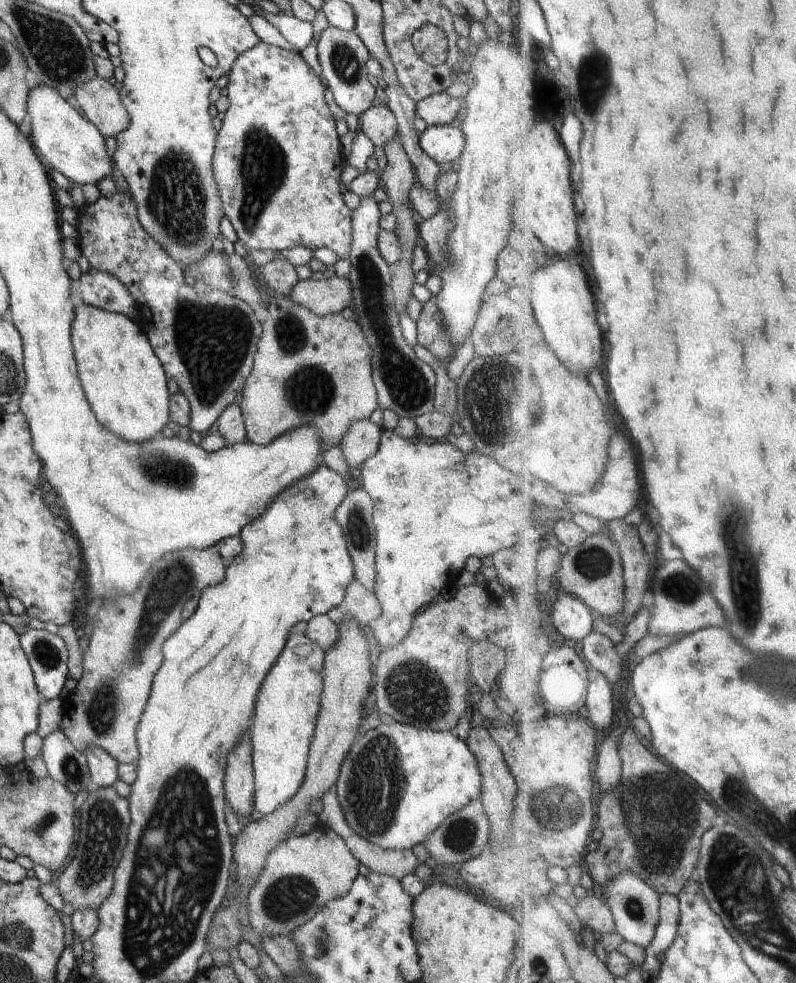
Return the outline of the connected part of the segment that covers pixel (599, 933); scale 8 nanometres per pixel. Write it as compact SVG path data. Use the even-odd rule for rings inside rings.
M596 895L580 900L574 910L597 937L603 937L617 930L615 914L610 903L604 902L602 898L596 898Z

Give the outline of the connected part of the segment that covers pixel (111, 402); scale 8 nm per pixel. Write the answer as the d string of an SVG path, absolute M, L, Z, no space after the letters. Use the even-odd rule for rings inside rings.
M79 280L71 282L74 318L71 343L78 376L98 422L128 442L144 442L161 434L169 420L167 374L154 352L145 326L122 313L96 308L81 299Z

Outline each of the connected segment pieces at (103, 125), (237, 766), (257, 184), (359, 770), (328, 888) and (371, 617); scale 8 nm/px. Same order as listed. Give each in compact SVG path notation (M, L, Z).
M98 76L79 84L73 92L84 116L105 136L120 134L130 117L111 81Z
M247 730L243 739L237 744L237 748L229 752L225 768L223 780L225 799L230 808L237 814L239 820L243 820L242 817L249 818L250 813L255 809L253 803L255 786L251 752L251 740L249 739L249 731Z
M260 42L250 50L238 55L238 58L231 66L228 74L228 84L225 87L229 98L229 107L225 113L221 114L223 115L222 127L215 138L213 175L221 194L225 217L234 227L239 240L244 242L248 250L254 248L254 250L265 250L266 252L282 252L282 250L297 245L306 245L312 251L314 249L327 248L335 252L339 259L348 259L353 241L352 211L348 209L348 206L344 203L343 194L340 193L340 174L342 174L347 164L346 158L344 158L339 149L340 137L336 131L335 120L330 114L326 101L324 101L324 90L326 90L327 86L298 52L287 51L286 49Z
M397 722L382 724L356 738L342 761L334 788L344 818L358 836L381 849L412 850L413 846L423 844L449 816L479 798L481 774L467 742L460 740L455 731L419 729Z
M317 825L312 832L283 840L266 859L264 870L250 889L247 898L250 928L262 939L264 937L290 937L293 932L330 901L345 897L354 879L359 875L360 861L354 858L343 838L330 827Z
M354 578L345 588L344 606L347 615L354 617L359 624L368 625L377 622L381 614L381 604L376 594L368 590Z

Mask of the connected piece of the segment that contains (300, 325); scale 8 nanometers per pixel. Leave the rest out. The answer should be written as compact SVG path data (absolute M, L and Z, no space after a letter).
M272 291L267 309L269 316L263 323L253 369L242 390L240 408L247 440L266 445L286 431L310 425L319 432L323 450L328 450L341 442L354 421L369 420L372 412L379 408L377 390L371 375L372 347L356 319L347 320L339 313L319 317L288 297Z

